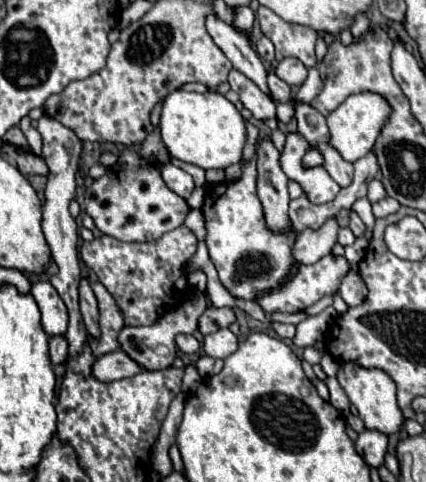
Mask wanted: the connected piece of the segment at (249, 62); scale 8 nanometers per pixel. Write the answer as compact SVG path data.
M217 16L207 18L207 30L223 54L231 60L233 68L243 72L251 82L255 82L267 96L271 96L265 80L265 66L257 52L251 48L251 42L239 34L235 28L221 22Z

